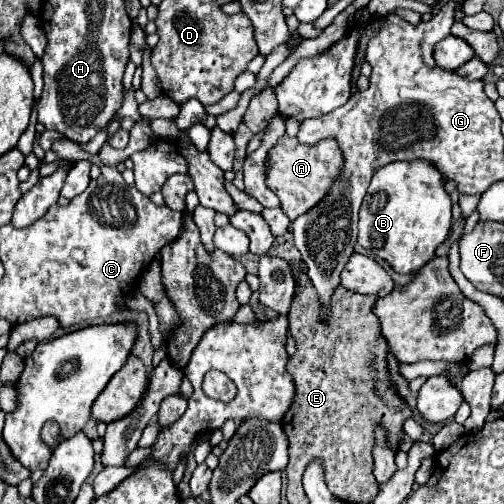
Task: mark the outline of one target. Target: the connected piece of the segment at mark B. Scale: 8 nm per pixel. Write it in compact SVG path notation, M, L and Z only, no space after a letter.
M391 162L379 168L369 184L359 212L357 242L371 254L387 260L399 274L417 274L445 240L451 228L451 198L443 190L443 178L431 164Z

